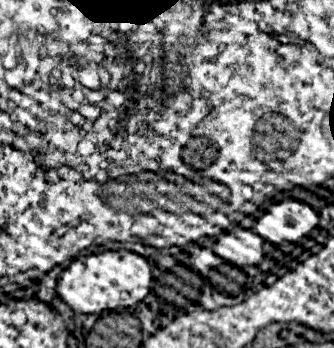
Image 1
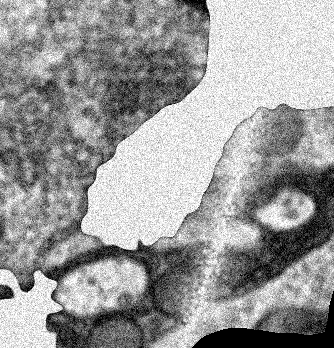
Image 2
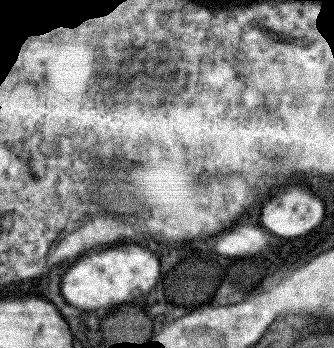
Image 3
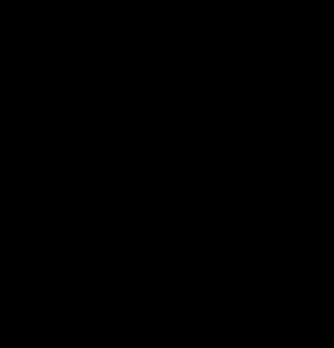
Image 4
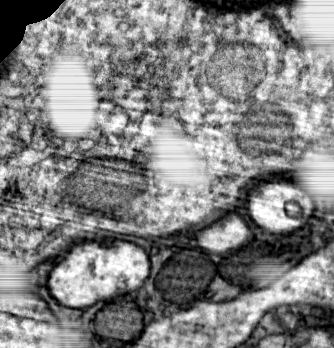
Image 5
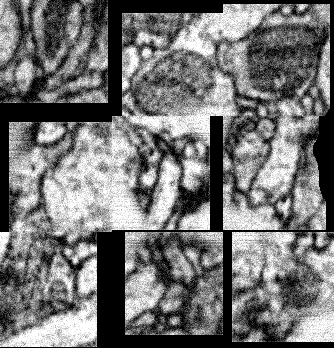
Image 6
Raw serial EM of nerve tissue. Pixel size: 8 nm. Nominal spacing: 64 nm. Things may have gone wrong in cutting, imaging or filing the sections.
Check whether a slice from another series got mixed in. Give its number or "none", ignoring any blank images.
6

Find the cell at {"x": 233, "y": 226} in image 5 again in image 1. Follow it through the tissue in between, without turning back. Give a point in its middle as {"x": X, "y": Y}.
{"x": 243, "y": 248}

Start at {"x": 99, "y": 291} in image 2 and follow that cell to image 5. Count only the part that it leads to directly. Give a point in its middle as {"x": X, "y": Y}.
{"x": 93, "y": 270}

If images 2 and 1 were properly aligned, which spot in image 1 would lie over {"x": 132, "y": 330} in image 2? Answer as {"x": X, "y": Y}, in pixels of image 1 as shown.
{"x": 134, "y": 323}

